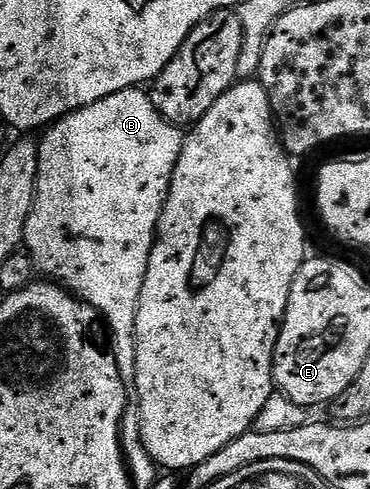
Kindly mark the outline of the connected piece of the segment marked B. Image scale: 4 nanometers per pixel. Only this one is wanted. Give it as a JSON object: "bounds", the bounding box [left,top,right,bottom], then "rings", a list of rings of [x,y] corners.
{"bounds":[23,87,184,381],"rings":[[[138,87],[117,90],[117,94],[109,94],[109,98],[101,98],[101,102],[93,102],[93,106],[85,106],[81,110],[69,113],[68,116],[61,117],[46,129],[44,135],[46,135],[44,140],[41,140],[39,144],[39,173],[35,187],[35,201],[33,210],[29,214],[29,222],[25,222],[25,234],[23,235],[25,251],[34,260],[36,269],[42,275],[43,272],[47,275],[44,277],[58,282],[72,296],[78,296],[79,299],[99,311],[100,317],[109,329],[109,340],[113,345],[113,355],[119,367],[119,373],[123,375],[124,381],[134,381],[135,323],[137,322],[135,311],[141,298],[141,286],[145,282],[145,270],[149,270],[149,254],[155,245],[155,232],[159,229],[159,216],[167,201],[173,170],[177,166],[183,149],[184,129],[178,124],[170,124],[159,113],[157,106],[153,106],[150,95],[142,87]]]}

